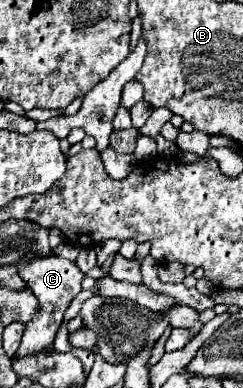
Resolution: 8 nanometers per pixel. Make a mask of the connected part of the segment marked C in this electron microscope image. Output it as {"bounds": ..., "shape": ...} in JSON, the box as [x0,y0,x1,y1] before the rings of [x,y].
{"bounds":[16,255,84,357],"shape":[[[48,255],[46,259],[34,259],[34,261],[22,263],[22,265],[18,265],[18,273],[24,279],[24,283],[28,285],[28,289],[32,289],[32,293],[38,299],[38,313],[32,321],[26,323],[26,329],[22,335],[22,345],[16,353],[16,357],[24,357],[28,353],[36,353],[38,349],[46,349],[54,343],[56,331],[64,319],[68,305],[82,291],[80,283],[82,283],[84,273],[72,261],[56,257],[56,255]]]}

